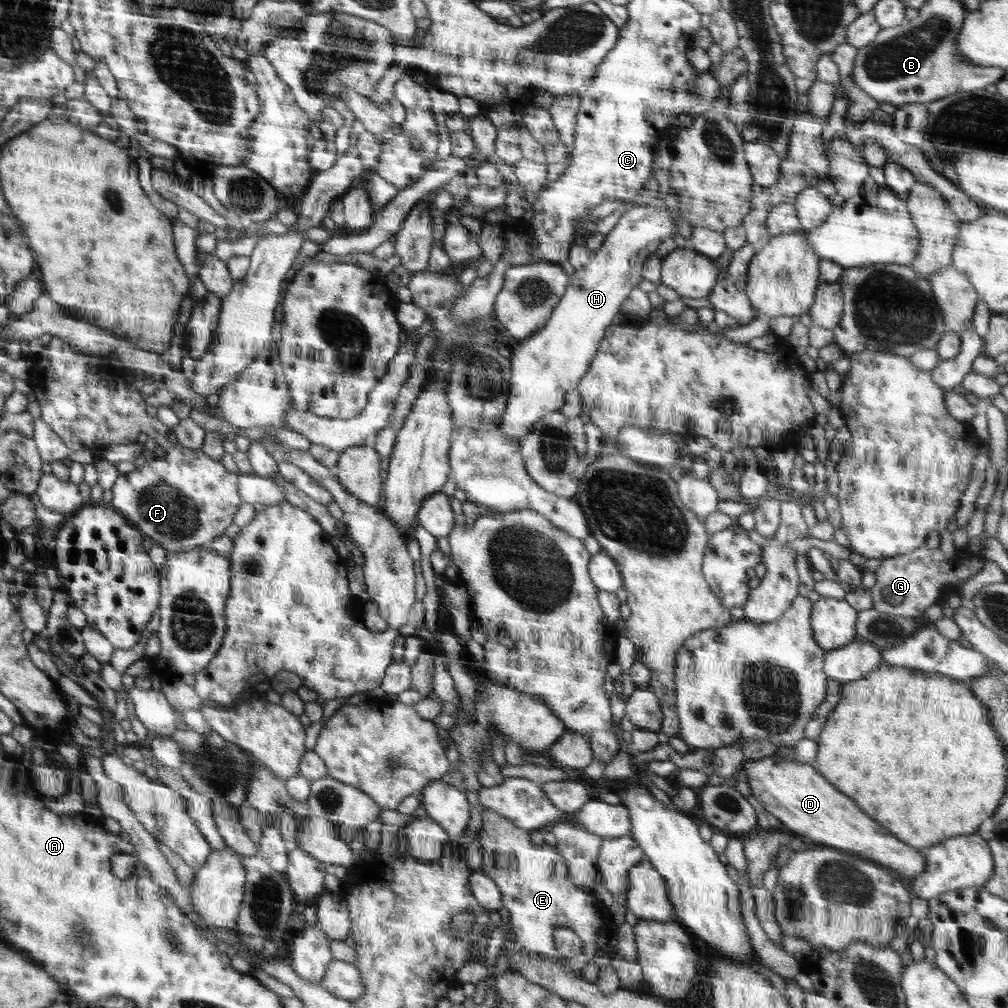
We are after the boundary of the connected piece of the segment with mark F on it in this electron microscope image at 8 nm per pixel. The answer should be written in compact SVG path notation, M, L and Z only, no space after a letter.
M178 443L176 445L170 445L165 456L157 457L149 462L146 461L144 466L138 466L131 472L125 474L120 473L119 478L111 490L113 497L110 504L114 509L120 510L122 514L125 514L125 516L133 522L133 525L136 526L138 530L144 531L144 534L152 538L155 544L160 545L170 552L173 551L176 553L185 553L196 548L207 547L215 538L224 535L224 530L226 530L228 526L232 526L234 515L238 507L243 503L242 496L239 494L239 475L228 472L221 460L217 461L208 458L201 449L183 447Z

